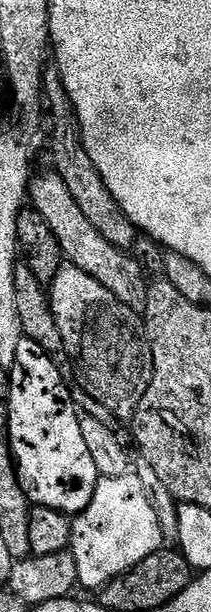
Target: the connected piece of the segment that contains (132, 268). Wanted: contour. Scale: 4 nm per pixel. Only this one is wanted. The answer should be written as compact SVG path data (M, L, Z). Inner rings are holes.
M47 169L43 175L35 174L30 180L28 192L29 202L33 210L42 215L44 221L48 223L49 229L56 235L60 243L60 249L65 255L65 262L72 267L84 269L88 277L96 277L108 293L112 293L124 305L128 305L132 310L139 313L146 309L146 288L148 279L142 276L142 267L130 256L129 250L111 245L106 238L97 231L84 217L84 212L80 210L80 205L76 205L76 197L68 193L68 185L53 170Z

